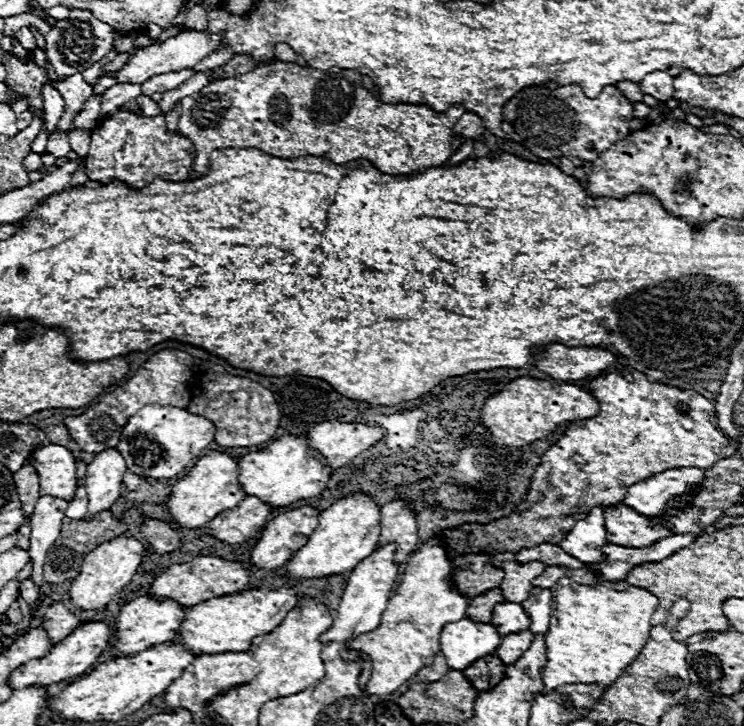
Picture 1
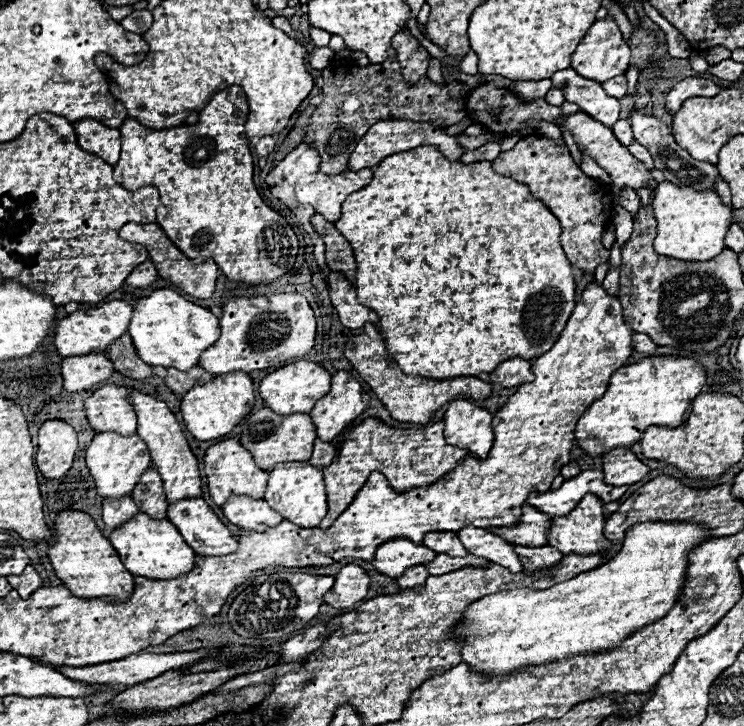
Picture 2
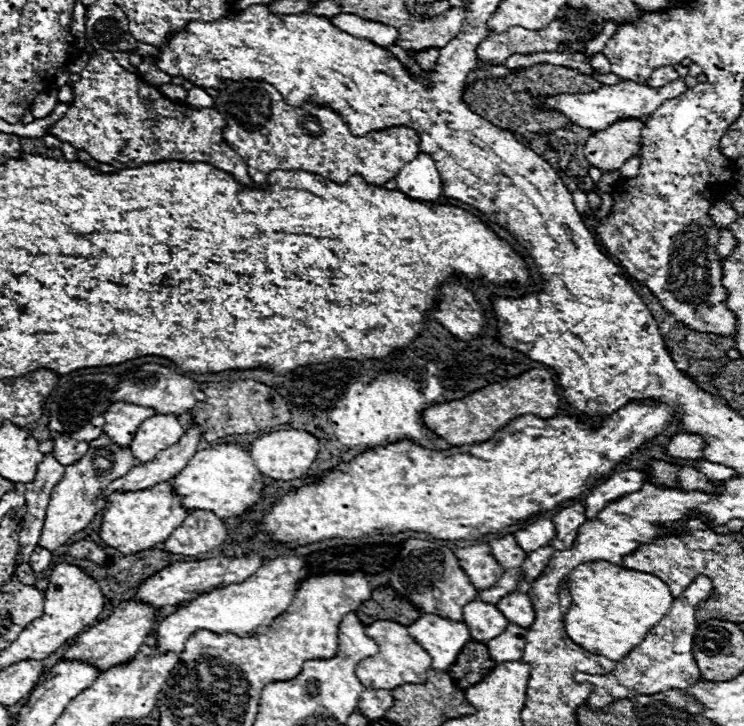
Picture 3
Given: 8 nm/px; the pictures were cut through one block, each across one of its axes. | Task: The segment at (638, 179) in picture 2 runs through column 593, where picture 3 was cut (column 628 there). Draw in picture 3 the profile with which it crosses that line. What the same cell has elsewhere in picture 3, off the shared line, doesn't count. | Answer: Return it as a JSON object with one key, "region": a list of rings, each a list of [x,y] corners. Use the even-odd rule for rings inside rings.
{"region":[[[616,120],[608,128],[594,132],[584,146],[584,156],[590,164],[606,170],[622,168],[622,164],[640,150],[644,122],[640,120]]]}

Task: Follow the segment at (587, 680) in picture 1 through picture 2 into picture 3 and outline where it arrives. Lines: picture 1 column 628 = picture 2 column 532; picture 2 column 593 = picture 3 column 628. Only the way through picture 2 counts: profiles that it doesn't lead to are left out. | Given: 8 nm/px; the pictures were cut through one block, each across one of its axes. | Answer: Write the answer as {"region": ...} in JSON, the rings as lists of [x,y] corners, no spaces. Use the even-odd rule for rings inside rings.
{"region":[[[588,562],[576,566],[564,588],[568,588],[572,598],[572,606],[564,616],[568,638],[584,650],[614,662],[622,660],[644,640],[644,636],[668,614],[674,600],[668,584],[658,576],[626,570],[610,562]]]}

